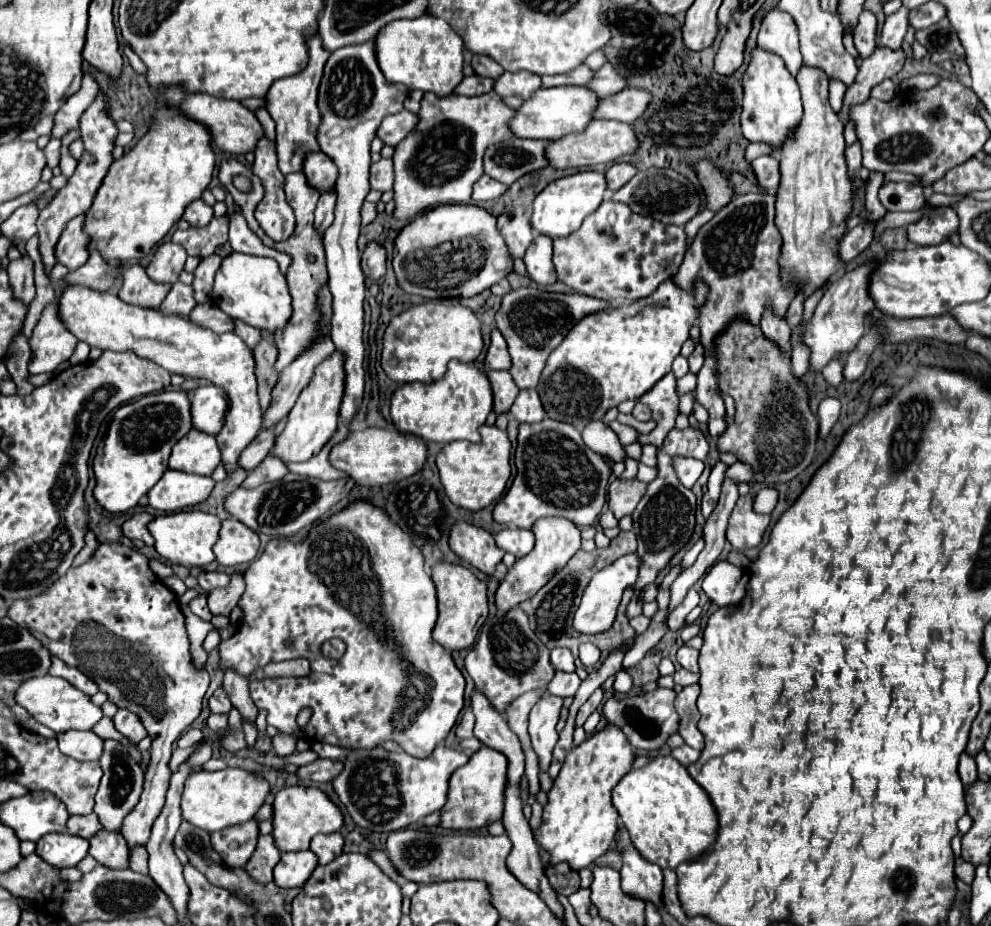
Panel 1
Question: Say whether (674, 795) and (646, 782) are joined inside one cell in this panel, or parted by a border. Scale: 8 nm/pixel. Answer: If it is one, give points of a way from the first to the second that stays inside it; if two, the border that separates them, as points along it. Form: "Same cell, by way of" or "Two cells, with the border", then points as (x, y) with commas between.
Same cell, by way of (662, 785)

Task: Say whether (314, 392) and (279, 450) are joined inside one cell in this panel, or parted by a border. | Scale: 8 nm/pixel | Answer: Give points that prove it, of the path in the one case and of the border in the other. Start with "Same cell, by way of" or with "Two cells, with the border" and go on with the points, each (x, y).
Same cell, by way of (316, 404), (294, 439)

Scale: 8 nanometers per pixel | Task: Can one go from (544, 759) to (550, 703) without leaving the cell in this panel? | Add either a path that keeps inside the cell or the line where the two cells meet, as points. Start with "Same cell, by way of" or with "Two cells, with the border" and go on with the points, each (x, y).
Same cell, by way of (544, 742)

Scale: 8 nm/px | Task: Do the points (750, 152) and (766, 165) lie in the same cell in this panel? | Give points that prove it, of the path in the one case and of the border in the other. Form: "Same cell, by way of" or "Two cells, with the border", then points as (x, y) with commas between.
Two cells, with the border (750, 164), (755, 159), (757, 159), (757, 157), (760, 157), (761, 155), (770, 155), (772, 153)

